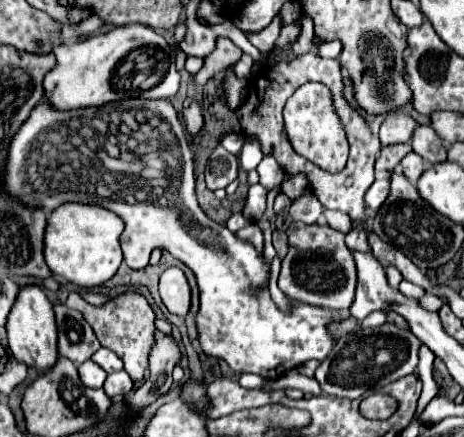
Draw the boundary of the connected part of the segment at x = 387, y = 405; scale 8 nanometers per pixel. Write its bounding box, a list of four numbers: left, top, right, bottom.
[361,393,397,420]

